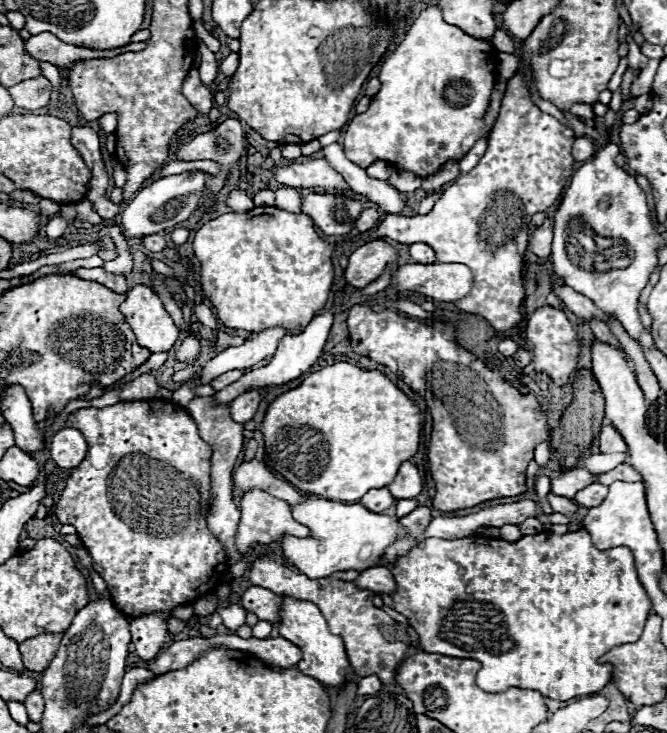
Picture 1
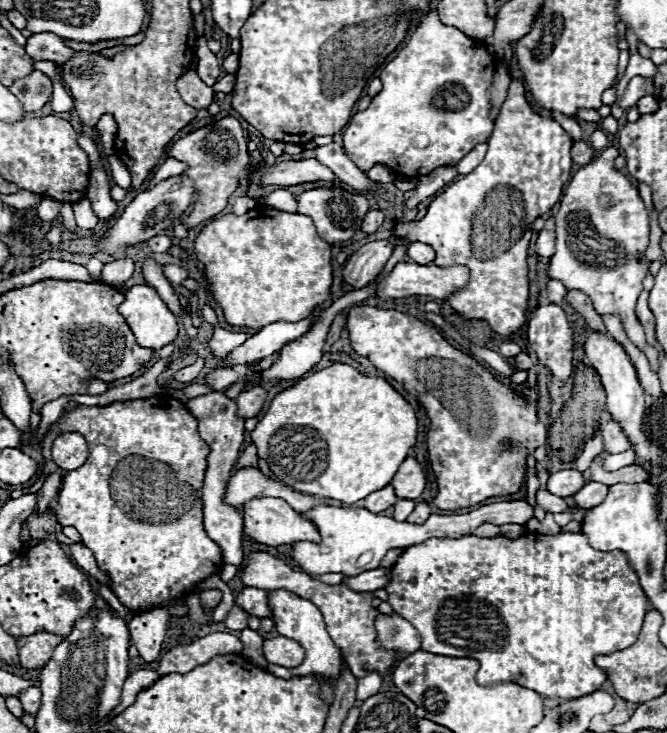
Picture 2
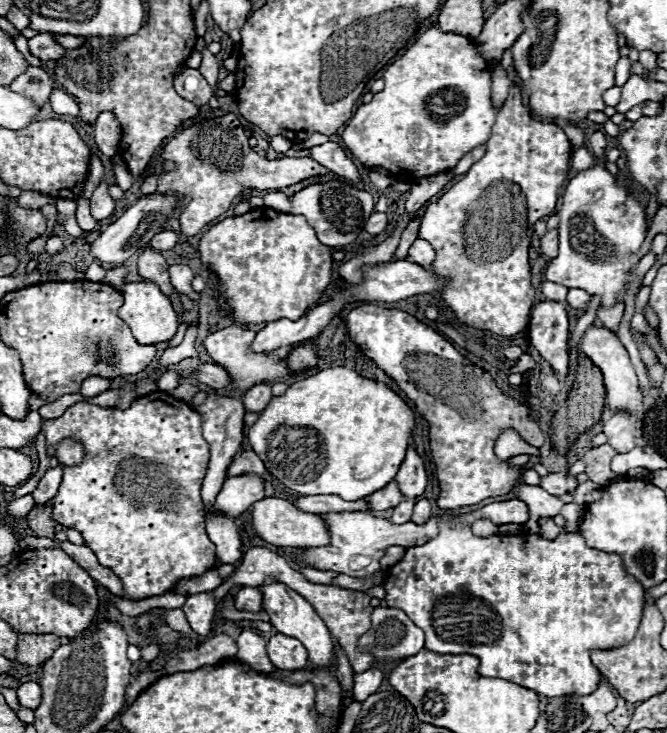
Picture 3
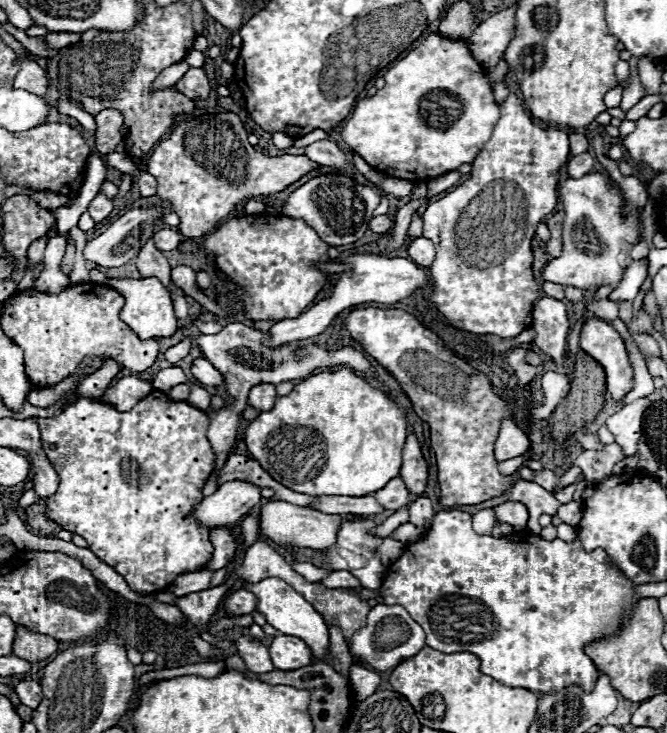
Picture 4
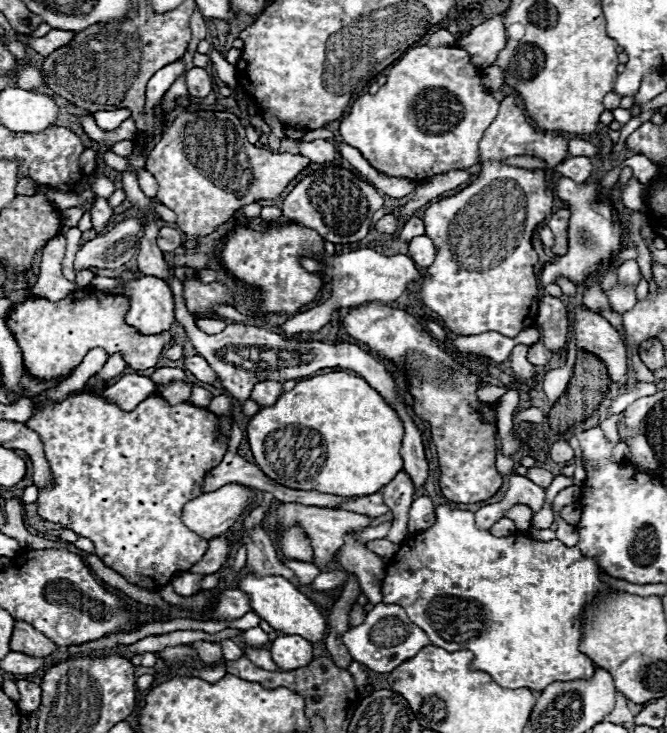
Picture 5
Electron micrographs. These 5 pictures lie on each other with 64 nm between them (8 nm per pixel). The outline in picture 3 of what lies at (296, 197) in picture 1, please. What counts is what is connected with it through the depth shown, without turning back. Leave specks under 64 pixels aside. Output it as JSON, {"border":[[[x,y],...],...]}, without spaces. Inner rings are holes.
{"border":[[[268,192],[264,196],[264,206],[272,208],[276,212],[288,212],[290,210],[290,198],[282,192]]]}

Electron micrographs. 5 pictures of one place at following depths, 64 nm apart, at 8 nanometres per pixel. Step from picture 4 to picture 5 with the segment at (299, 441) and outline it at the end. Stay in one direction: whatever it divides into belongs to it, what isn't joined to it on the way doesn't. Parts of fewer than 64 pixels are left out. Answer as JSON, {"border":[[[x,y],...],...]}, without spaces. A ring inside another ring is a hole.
{"border":[[[346,372],[300,380],[274,406],[260,408],[246,432],[258,468],[294,490],[368,496],[382,490],[402,470],[398,450],[404,428],[398,414],[366,380]]]}

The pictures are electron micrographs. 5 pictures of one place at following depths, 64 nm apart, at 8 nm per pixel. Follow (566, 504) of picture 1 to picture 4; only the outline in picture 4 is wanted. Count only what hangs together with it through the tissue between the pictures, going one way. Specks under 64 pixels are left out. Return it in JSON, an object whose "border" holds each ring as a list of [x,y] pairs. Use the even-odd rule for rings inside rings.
{"border":[[[518,478],[512,488],[510,488],[510,502],[524,502],[528,512],[530,512],[530,520],[528,520],[528,530],[532,534],[538,534],[538,516],[540,514],[550,514],[554,516],[560,502],[554,498],[554,494],[546,492],[542,486],[538,486],[536,482],[528,482]]]}

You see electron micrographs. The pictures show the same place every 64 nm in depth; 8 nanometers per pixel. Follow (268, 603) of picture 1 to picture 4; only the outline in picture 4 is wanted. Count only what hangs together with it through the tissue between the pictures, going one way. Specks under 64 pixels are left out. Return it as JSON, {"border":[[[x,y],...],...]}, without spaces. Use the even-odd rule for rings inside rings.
{"border":[[[236,590],[222,602],[222,610],[228,616],[244,616],[256,610],[256,596],[248,590]]]}

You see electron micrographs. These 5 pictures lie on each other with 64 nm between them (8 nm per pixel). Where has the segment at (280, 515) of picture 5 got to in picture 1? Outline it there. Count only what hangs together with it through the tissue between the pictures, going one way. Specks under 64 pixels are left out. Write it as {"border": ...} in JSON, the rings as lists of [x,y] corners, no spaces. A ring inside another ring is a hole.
{"border":[[[252,490],[248,494],[244,494],[244,498],[240,500],[240,524],[238,524],[238,532],[236,532],[236,548],[240,552],[246,552],[246,548],[254,542],[260,544],[272,544],[282,540],[284,536],[298,536],[298,538],[306,538],[310,536],[310,528],[306,528],[304,524],[298,524],[292,518],[292,510],[284,500],[278,500],[266,492],[260,490]]]}

